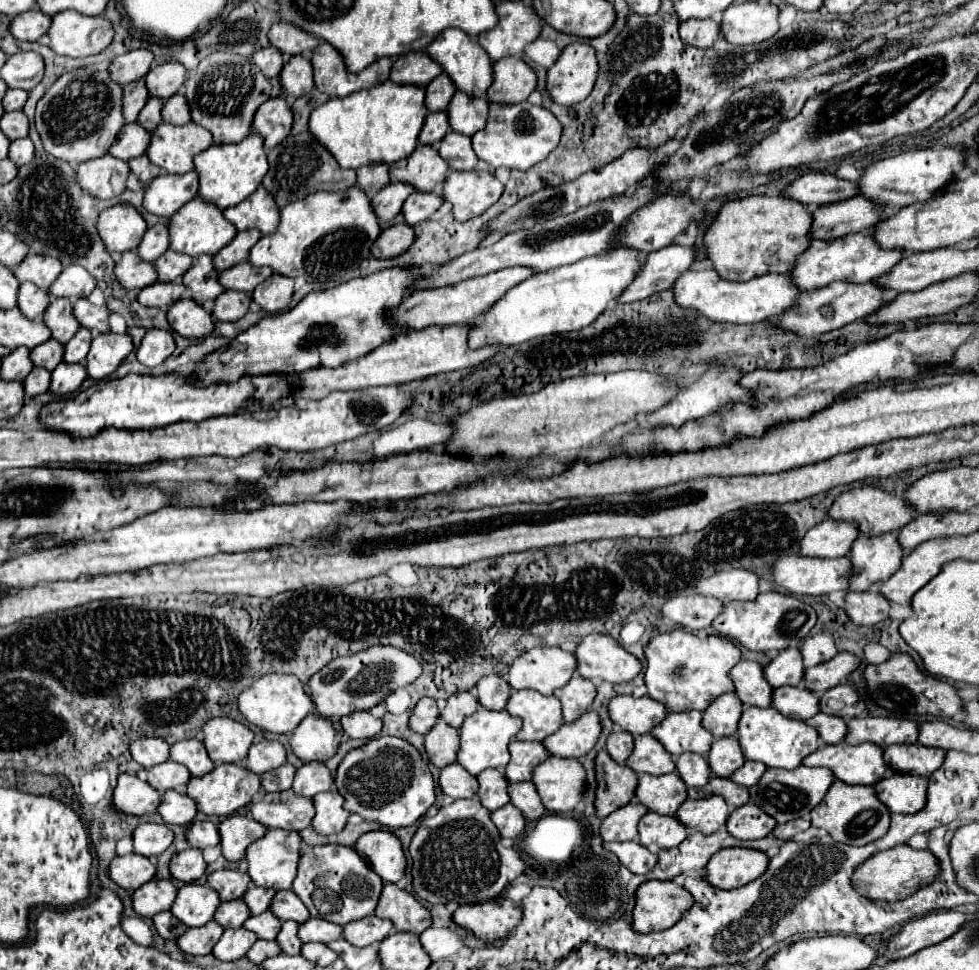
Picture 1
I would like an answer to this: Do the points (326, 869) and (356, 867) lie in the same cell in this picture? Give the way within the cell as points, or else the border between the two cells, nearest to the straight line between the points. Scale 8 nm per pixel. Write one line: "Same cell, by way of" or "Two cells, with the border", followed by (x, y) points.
Same cell, by way of (343, 864)

